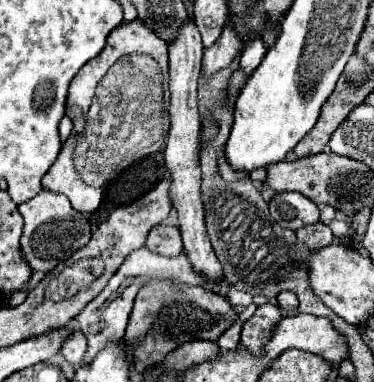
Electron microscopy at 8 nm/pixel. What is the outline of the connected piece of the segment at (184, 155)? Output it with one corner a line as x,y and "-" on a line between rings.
188,22
180,28
178,38
170,44
170,104
168,104
168,114
170,114
170,132
166,140
166,150
164,150
164,160
170,172
170,200
172,206
178,212
178,222
180,222
180,234
184,242
184,250
188,258
192,260
192,266
198,272
204,272
206,276
222,276
222,264
216,258
208,232
206,232
206,210
200,200
200,116
198,116
198,98
196,98
196,86
198,86
198,76
202,68
202,40
200,32
194,26
194,22

